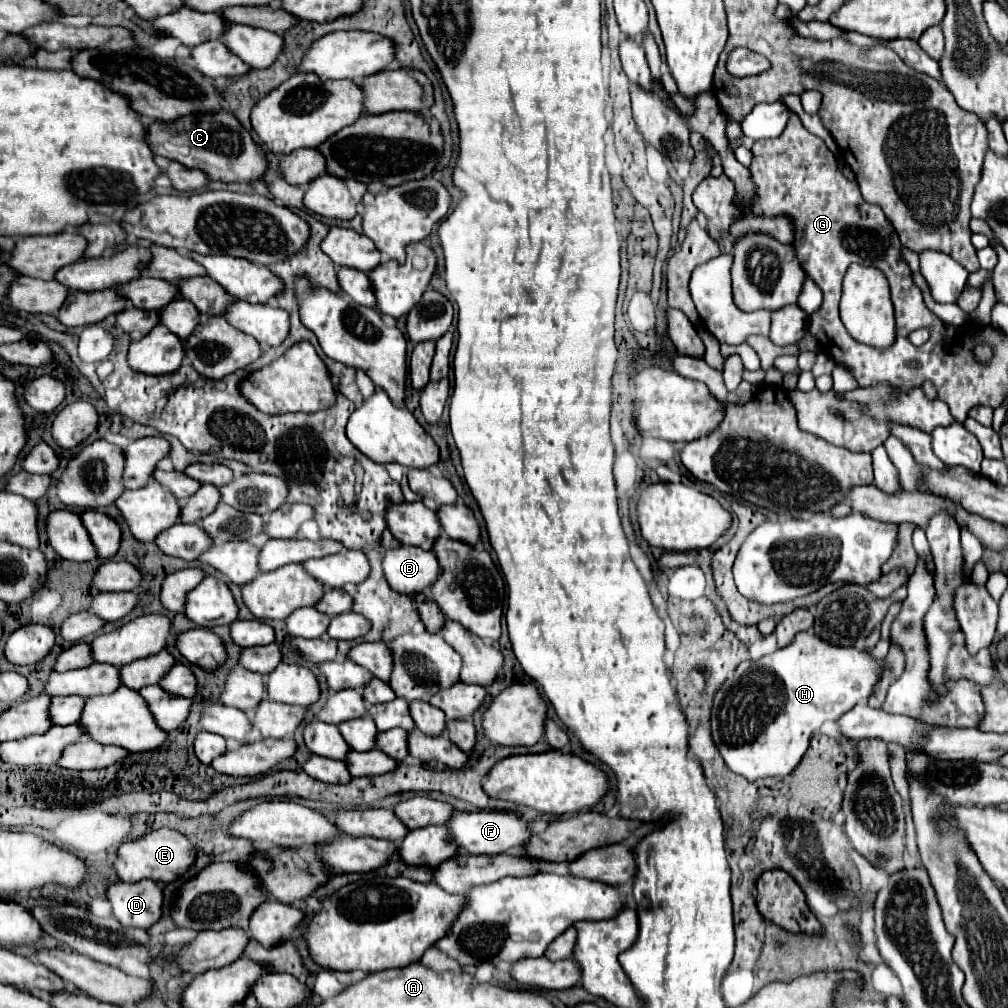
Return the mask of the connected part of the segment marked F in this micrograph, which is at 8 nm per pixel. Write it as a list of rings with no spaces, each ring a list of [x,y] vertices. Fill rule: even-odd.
[[[456,811],[454,817],[448,821],[448,829],[452,839],[456,839],[456,843],[460,845],[462,853],[482,853],[482,855],[506,853],[510,849],[526,847],[530,839],[528,823],[516,813],[502,813],[502,811],[476,811],[476,813]]]

